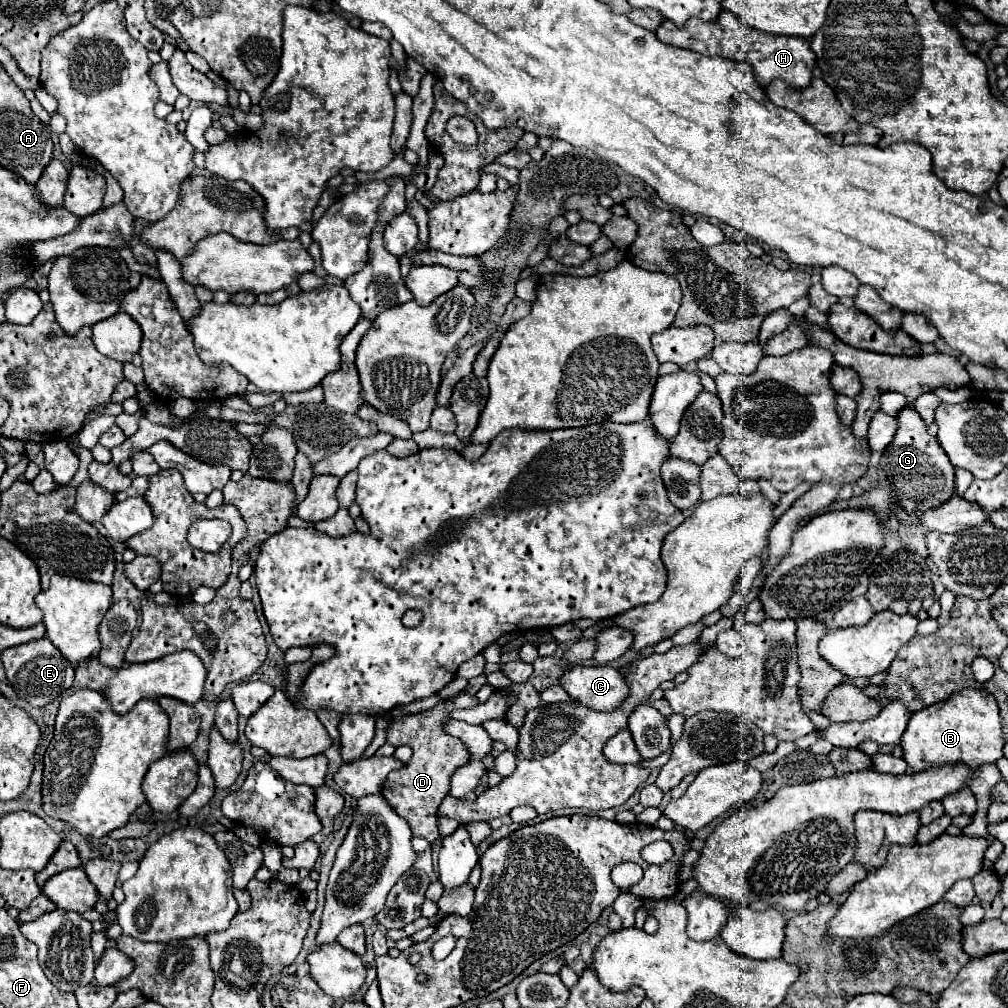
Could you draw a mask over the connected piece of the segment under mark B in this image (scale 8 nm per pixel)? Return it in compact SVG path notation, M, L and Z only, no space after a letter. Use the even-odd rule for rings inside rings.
M964 688L960 692L954 692L950 700L914 712L908 722L908 730L902 734L900 746L904 750L904 760L908 762L910 772L920 772L934 764L948 762L966 762L972 768L988 762L994 764L998 758L1002 758L1004 746L1000 710L994 696L986 690Z

